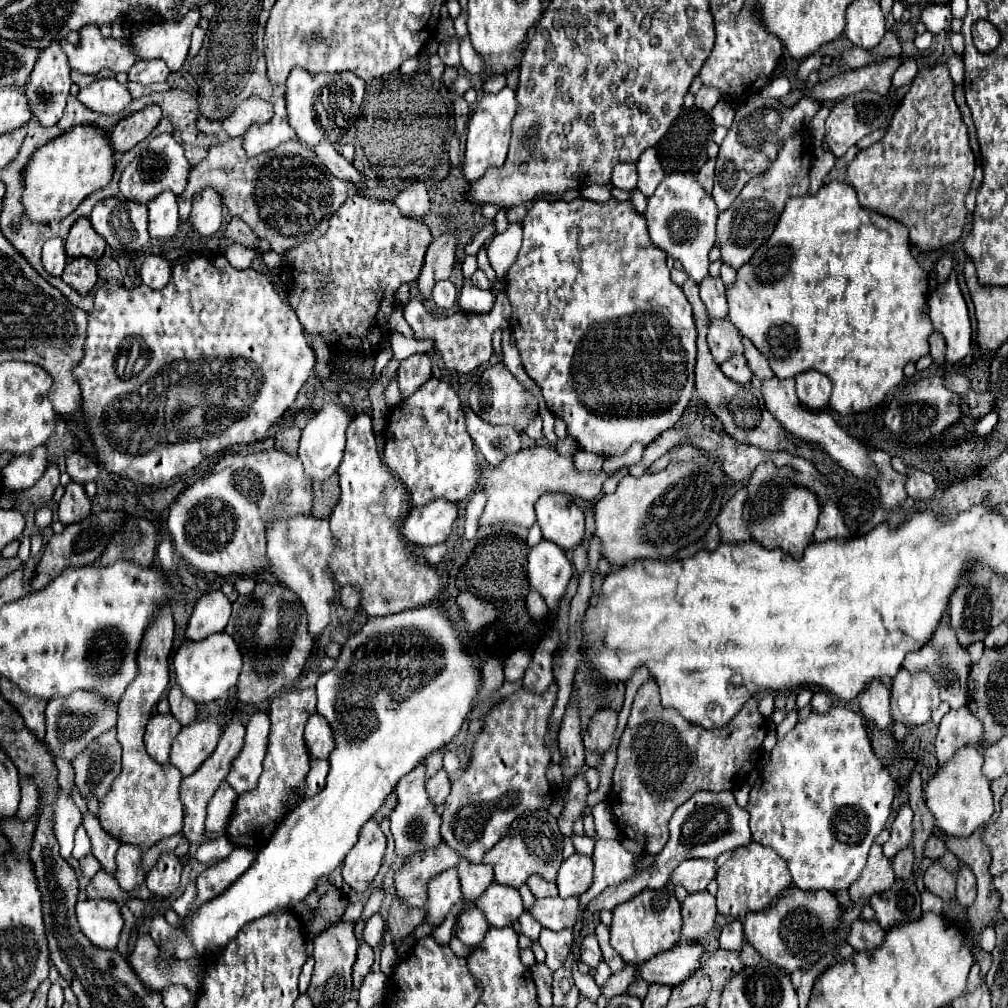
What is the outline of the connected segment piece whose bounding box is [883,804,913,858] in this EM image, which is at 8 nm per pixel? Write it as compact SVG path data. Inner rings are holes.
M901 804L901 810L891 826L891 836L883 844L883 854L887 858L893 858L895 852L899 852L899 848L905 848L907 844L911 844L911 840L913 840L911 820L913 820L913 810L909 808L909 804Z

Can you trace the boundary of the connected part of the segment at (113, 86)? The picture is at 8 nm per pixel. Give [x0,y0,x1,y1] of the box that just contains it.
[77,78,131,116]

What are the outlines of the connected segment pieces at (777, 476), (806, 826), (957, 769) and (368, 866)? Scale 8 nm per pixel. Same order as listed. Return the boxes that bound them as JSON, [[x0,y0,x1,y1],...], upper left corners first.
[[743,462,821,558],[747,706,895,890],[925,746,993,836],[343,818,385,892]]

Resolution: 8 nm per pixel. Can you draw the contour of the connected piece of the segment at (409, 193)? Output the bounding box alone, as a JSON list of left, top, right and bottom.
[395,182,429,218]

